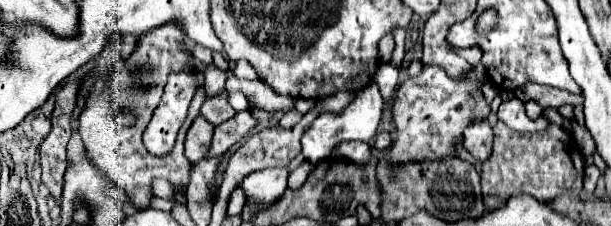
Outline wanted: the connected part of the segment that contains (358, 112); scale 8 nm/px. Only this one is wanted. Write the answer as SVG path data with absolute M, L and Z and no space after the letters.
M370 82L366 90L360 90L358 96L348 104L348 108L342 114L322 114L318 116L302 134L302 152L308 162L318 164L320 160L328 158L332 148L340 144L342 140L362 140L370 142L370 138L376 136L376 128L382 118L382 108L384 108L384 98L376 86L376 82Z

